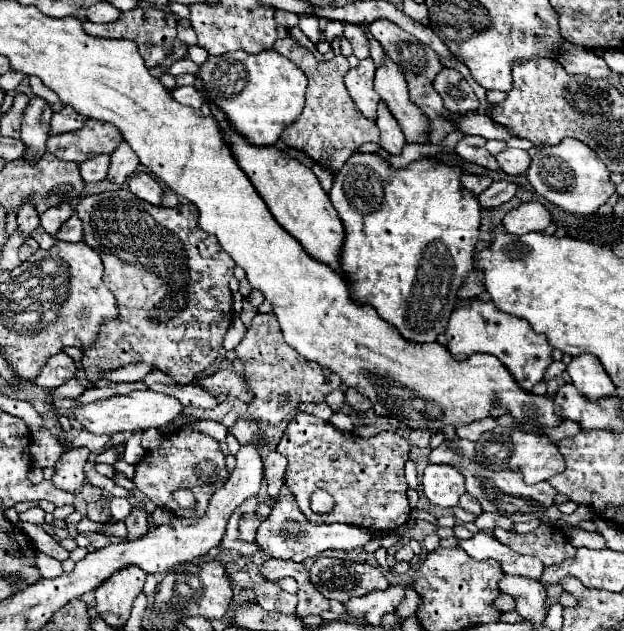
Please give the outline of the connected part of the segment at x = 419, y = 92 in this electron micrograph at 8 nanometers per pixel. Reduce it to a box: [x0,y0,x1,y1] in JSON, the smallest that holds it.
[369,20,455,144]

